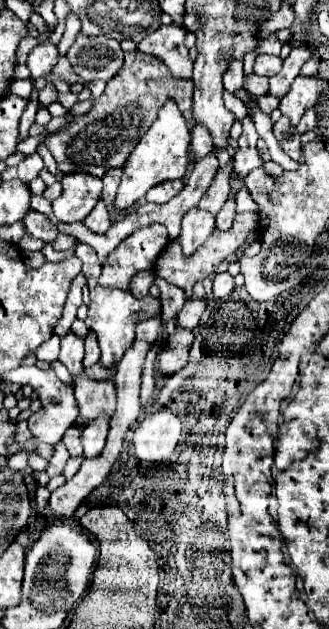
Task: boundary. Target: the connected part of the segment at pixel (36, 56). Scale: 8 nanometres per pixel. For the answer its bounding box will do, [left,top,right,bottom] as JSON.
[27,40,59,80]

